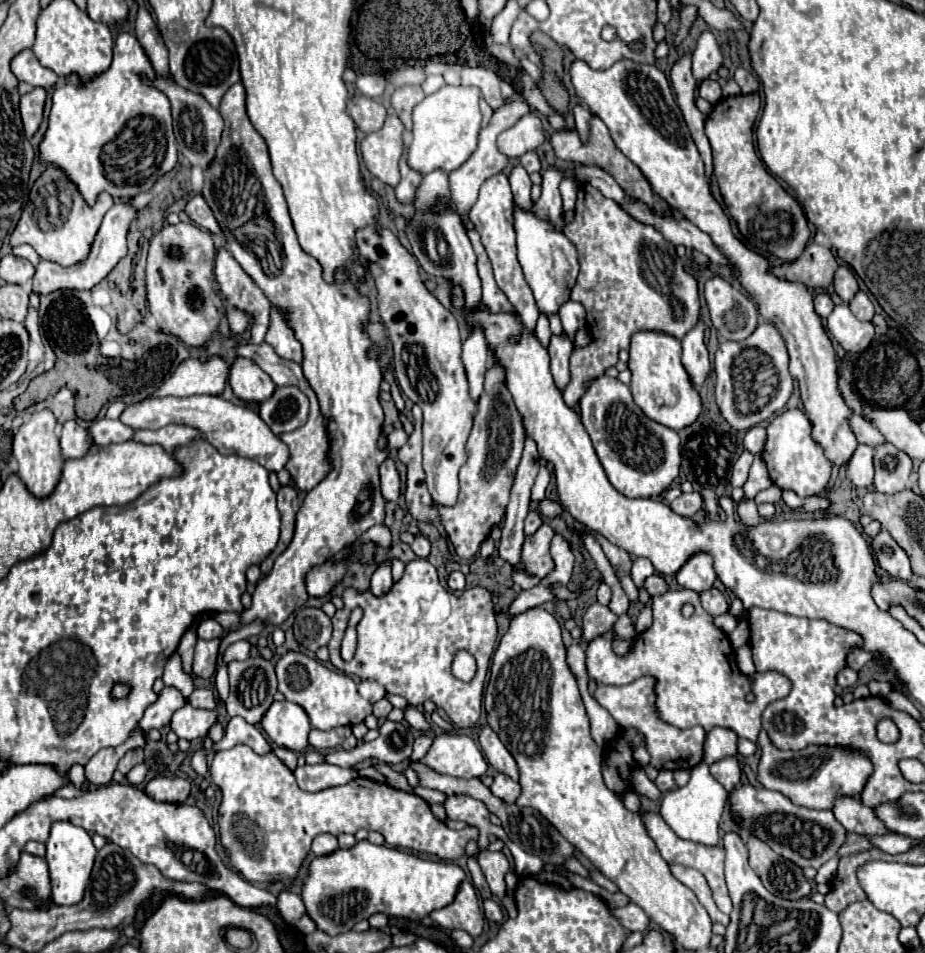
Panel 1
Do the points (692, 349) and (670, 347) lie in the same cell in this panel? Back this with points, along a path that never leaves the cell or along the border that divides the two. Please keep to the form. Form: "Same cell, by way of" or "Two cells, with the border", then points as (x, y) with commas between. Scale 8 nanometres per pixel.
Two cells, with the border (680, 339), (682, 344), (683, 366), (687, 369), (689, 376), (691, 376), (693, 384), (695, 384), (695, 386), (699, 388)

